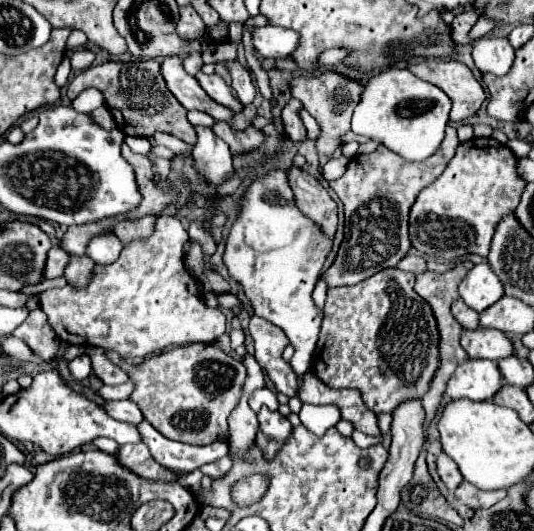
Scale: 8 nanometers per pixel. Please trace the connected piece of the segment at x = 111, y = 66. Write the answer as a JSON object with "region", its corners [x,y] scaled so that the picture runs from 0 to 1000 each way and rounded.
{"region":[[[258,113],[258,117],[199,117],[187,124],[169,124],[150,136],[127,162],[127,185],[139,188],[157,166],[184,166],[195,185],[206,215],[217,226],[217,237],[236,256],[273,256],[281,260],[288,249],[322,252],[348,271],[367,267],[363,237],[348,222],[348,207],[315,169],[303,151],[300,117],[296,113]]]}

